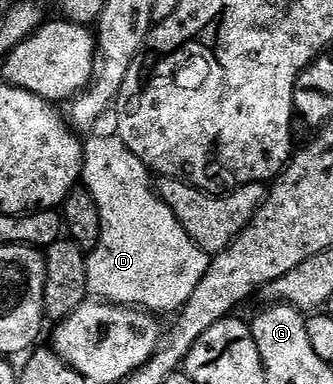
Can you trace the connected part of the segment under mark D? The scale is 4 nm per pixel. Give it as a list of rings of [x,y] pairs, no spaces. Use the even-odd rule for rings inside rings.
[[[117,136],[94,138],[85,143],[82,151],[82,182],[92,192],[102,217],[102,235],[97,246],[89,251],[86,259],[86,289],[95,299],[112,302],[115,306],[141,308],[155,315],[173,315],[190,301],[196,284],[210,267],[206,251],[190,239],[176,220],[172,208],[160,197],[157,189],[150,186],[151,171],[122,143]]]

